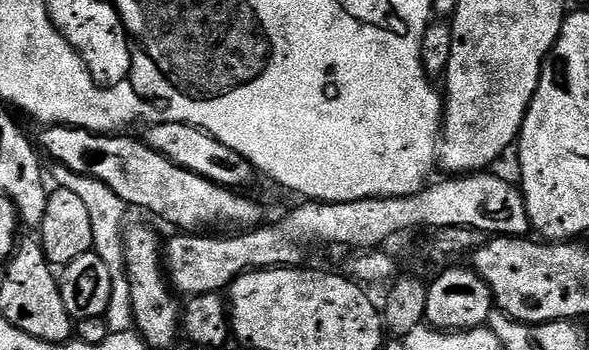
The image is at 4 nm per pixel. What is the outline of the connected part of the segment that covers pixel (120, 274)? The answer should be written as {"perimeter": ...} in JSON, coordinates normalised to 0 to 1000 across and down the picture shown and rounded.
{"perimeter":[[[105,474],[95,477],[92,486],[95,489],[92,523],[110,543],[124,543],[124,554],[131,554],[131,566],[138,566],[139,583],[151,600],[151,637],[158,651],[154,706],[168,729],[171,749],[178,749],[178,760],[185,760],[185,783],[192,806],[187,889],[190,894],[221,894],[222,820],[216,803],[216,769],[209,763],[209,666],[212,643],[217,637],[219,586],[205,566],[199,566],[199,554],[192,554],[192,543],[185,543],[185,531],[165,520],[156,503],[132,503],[129,491],[121,491]]]}

